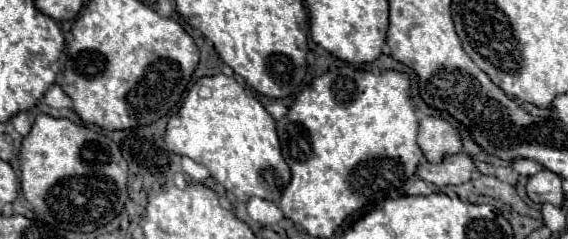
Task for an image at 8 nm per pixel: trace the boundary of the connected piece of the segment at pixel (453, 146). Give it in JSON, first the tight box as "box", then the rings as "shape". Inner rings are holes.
{"box":[418,117,462,163],"shape":[[[424,117],[420,121],[418,145],[424,157],[432,163],[440,163],[448,155],[462,151],[462,137],[458,129],[442,117]]]}

